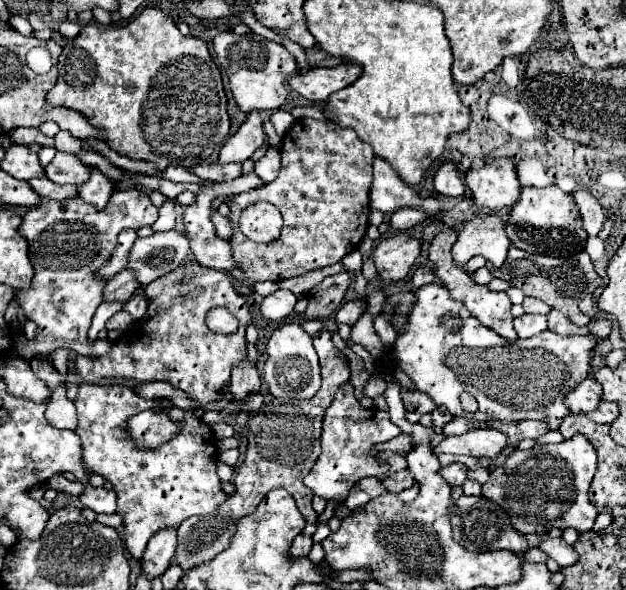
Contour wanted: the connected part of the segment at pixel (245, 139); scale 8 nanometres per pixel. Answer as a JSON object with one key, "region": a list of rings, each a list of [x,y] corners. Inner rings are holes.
{"region":[[[258,109],[250,111],[246,121],[238,127],[238,131],[222,145],[220,149],[220,163],[242,163],[252,157],[252,153],[264,145],[266,133],[262,127],[262,113]]]}

